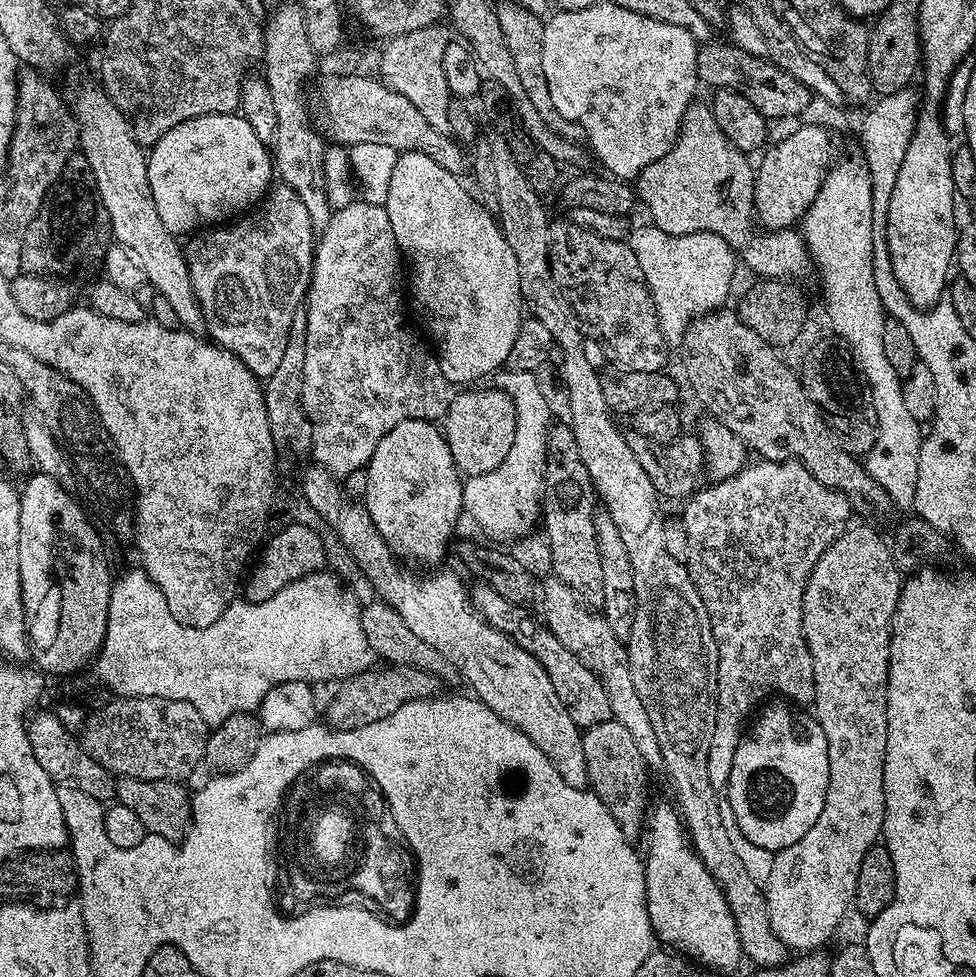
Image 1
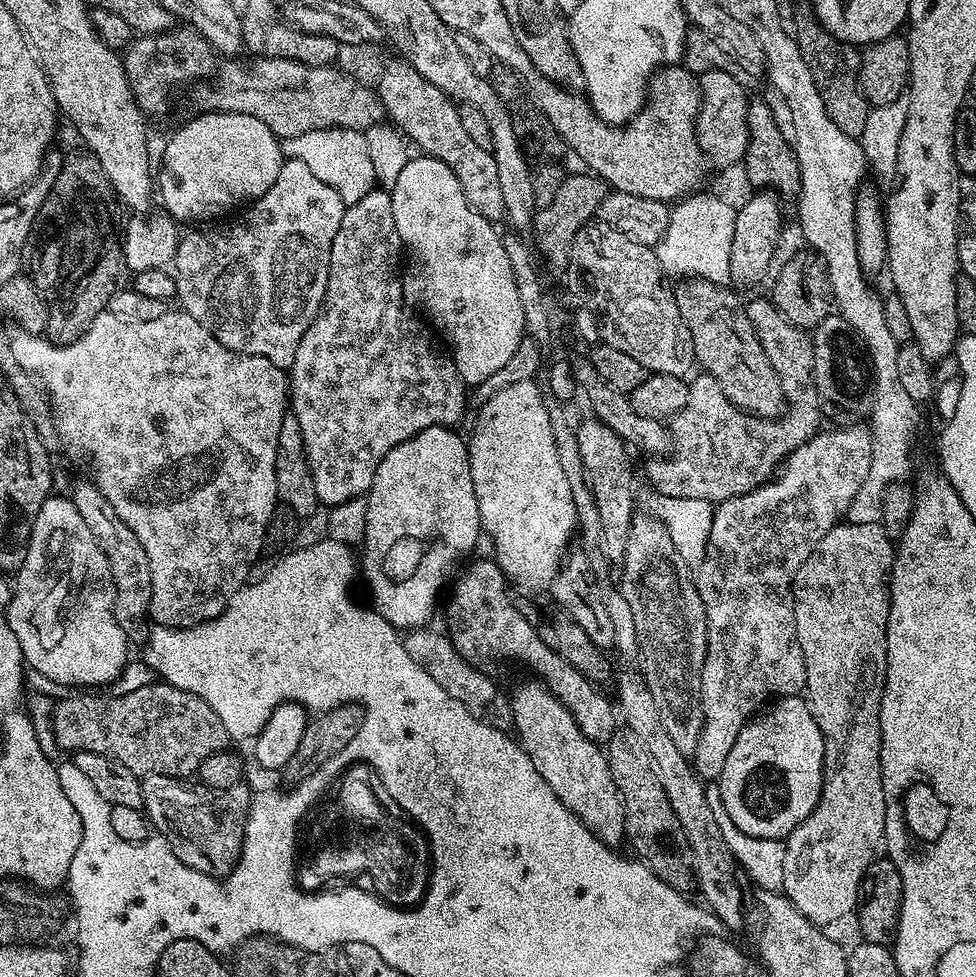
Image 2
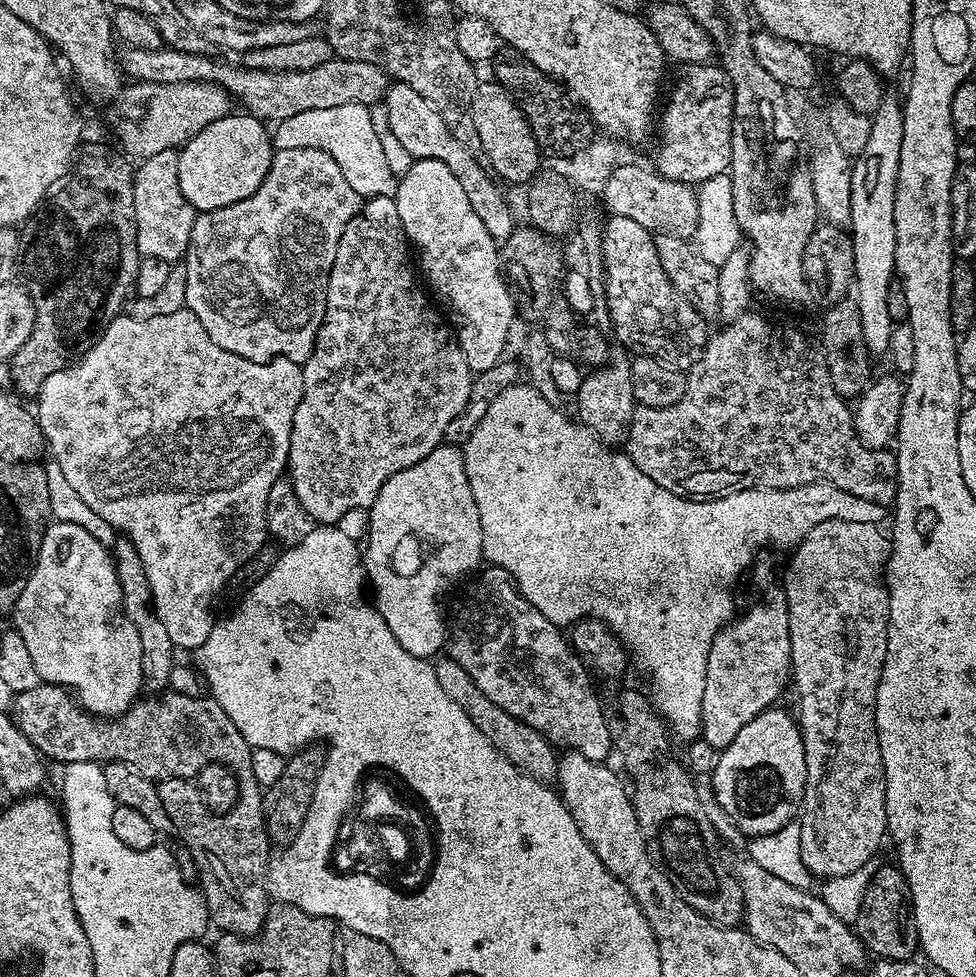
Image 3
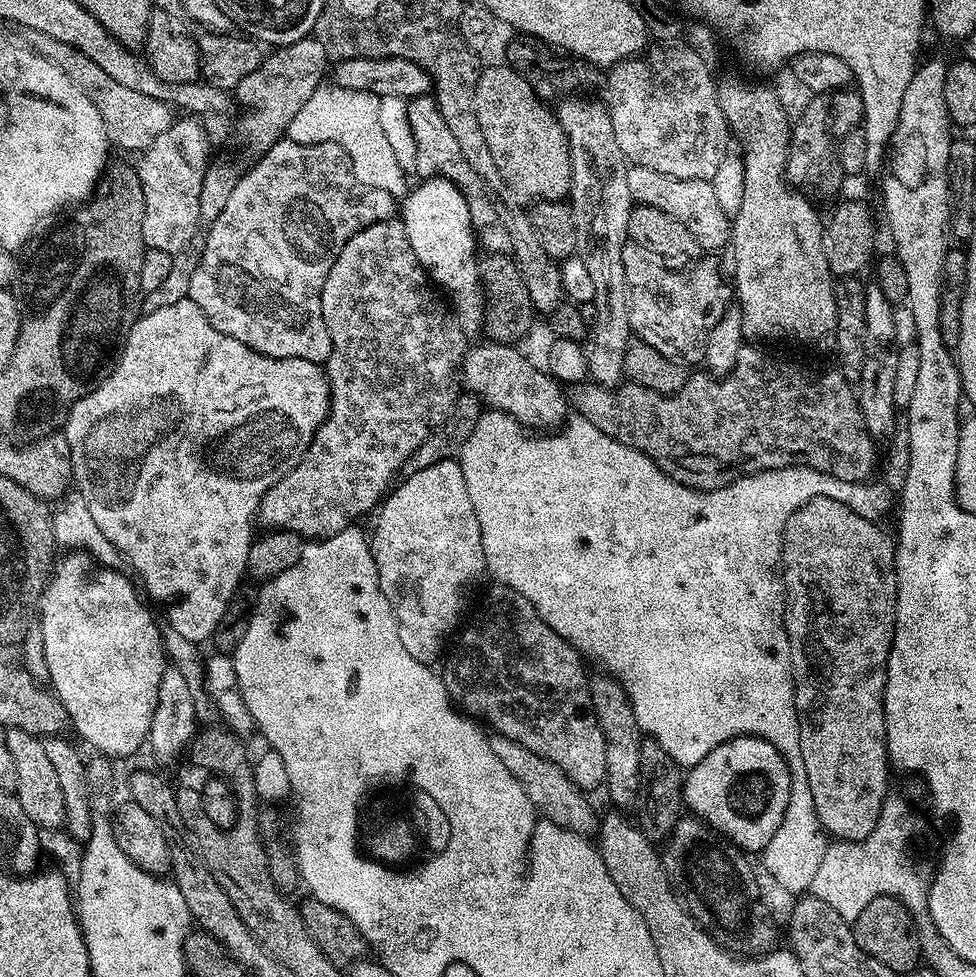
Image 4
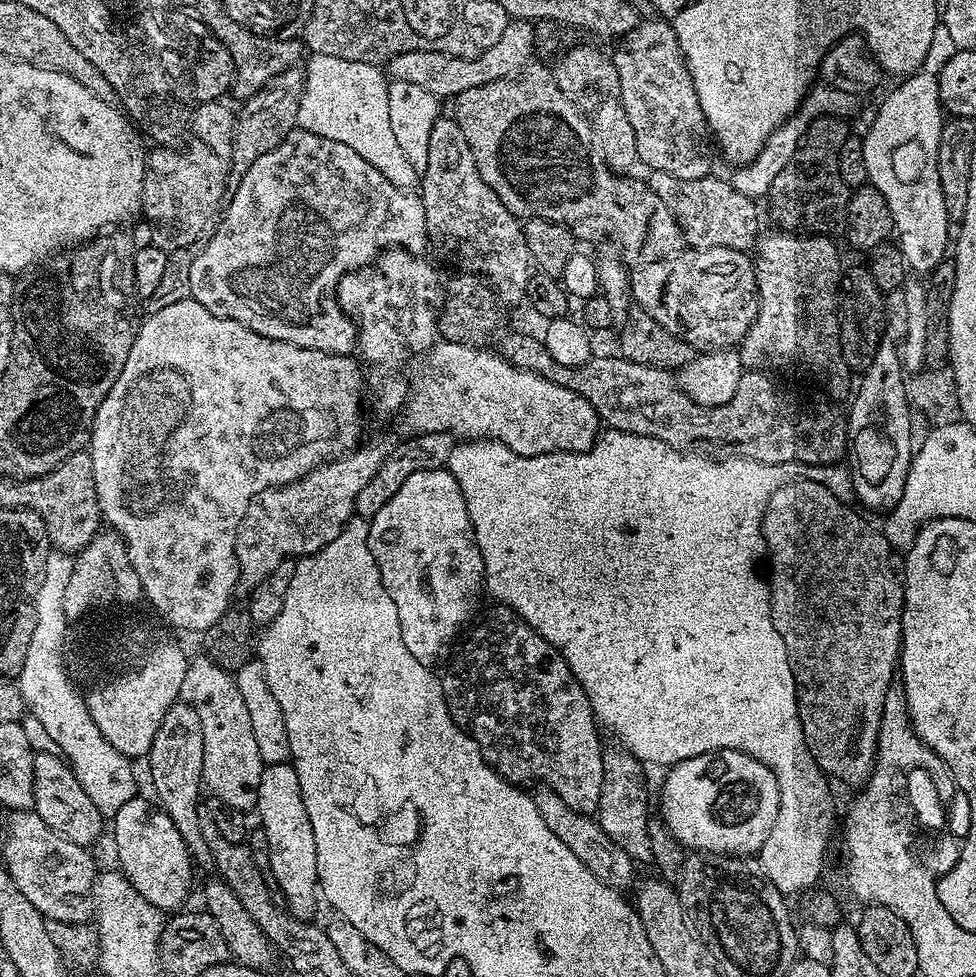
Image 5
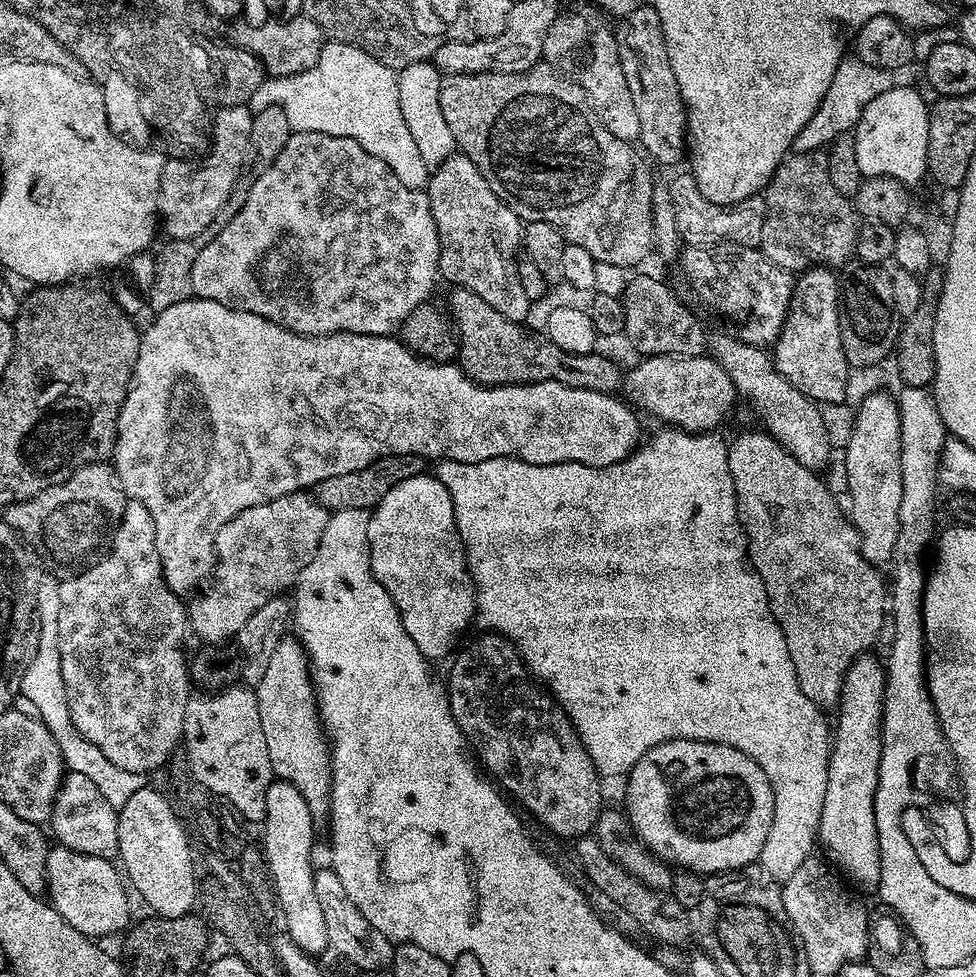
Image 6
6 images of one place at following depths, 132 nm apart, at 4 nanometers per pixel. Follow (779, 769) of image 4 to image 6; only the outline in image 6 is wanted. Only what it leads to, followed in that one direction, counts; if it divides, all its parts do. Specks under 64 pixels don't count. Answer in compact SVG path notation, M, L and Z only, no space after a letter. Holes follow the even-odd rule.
M671 740L662 742L642 758L626 774L628 785L624 788L624 804L622 811L628 818L628 825L632 827L632 833L644 843L659 860L663 860L669 866L675 866L680 870L687 870L693 874L725 874L735 868L744 868L747 864L755 865L762 854L762 845L766 843L766 834L770 834L770 826L774 822L774 794L762 766L758 762L749 760L742 750L734 750L734 746L726 746L718 742L706 742L705 740Z

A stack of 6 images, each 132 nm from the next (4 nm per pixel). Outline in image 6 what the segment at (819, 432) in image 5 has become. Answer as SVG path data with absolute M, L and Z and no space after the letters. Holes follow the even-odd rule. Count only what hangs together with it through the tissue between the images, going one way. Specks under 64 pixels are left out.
M456 286L446 308L458 337L458 367L476 384L537 384L549 380L609 394L621 387L621 373L612 372L611 362L599 356L599 351L570 354L562 346L554 346L547 335L527 332L519 323L502 318L471 287Z

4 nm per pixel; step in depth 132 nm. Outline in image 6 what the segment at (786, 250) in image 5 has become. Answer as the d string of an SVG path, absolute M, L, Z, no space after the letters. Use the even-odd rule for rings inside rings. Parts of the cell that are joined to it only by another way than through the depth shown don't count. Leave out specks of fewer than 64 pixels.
M828 266L809 268L795 277L792 301L788 303L788 316L784 319L780 337L770 348L772 362L776 365L778 374L782 374L782 378L786 378L786 382L790 382L790 386L794 386L803 396L817 401L822 406L840 404L848 396L850 369L846 354L842 350L841 315L842 301L837 273Z

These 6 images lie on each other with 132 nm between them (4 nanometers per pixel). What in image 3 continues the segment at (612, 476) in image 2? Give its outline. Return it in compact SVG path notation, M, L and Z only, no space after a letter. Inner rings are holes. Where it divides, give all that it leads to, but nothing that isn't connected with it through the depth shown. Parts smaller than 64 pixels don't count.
M616 356L602 367L593 368L585 375L582 386L574 393L579 423L589 428L605 446L620 446L628 439L628 427L637 402L632 385L632 360Z

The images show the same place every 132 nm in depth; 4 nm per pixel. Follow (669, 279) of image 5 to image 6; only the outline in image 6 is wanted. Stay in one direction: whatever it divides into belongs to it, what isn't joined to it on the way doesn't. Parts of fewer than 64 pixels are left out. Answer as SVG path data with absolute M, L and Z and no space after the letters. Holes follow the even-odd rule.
M713 244L711 246L688 246L683 249L682 257L684 256L684 272L688 275L690 283L696 287L696 292L713 308L716 312L721 312L724 316L729 316L730 319L736 323L734 329L735 335L746 341L748 344L755 344L757 346L771 346L775 344L776 339L780 337L780 331L784 325L784 319L788 316L788 303L792 301L792 289L794 287L793 281L786 275L784 269L779 268L774 262L770 262L770 258L766 258L764 253L759 248L747 248L741 244Z

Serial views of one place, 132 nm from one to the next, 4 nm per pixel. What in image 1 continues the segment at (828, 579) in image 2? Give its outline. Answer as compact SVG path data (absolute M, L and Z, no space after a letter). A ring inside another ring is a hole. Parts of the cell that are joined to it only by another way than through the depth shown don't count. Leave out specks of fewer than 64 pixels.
M864 524L858 525L857 528L855 528L855 526L845 528L841 536L822 554L822 558L818 558L818 562L814 566L814 570L806 582L806 590L804 591L804 613L802 614L802 630L804 631L804 637L806 638L806 646L810 650L810 658L814 662L814 694L816 695L814 701L814 715L816 720L820 723L820 732L826 734L828 757L830 758L830 778L828 779L828 789L826 790L826 802L822 806L822 814L818 814L818 822L814 822L814 826L810 826L810 830L806 830L806 834L802 834L802 838L798 838L798 842L794 842L794 846L786 846L780 852L773 855L772 865L770 866L770 878L768 879L767 884L763 885L764 897L768 903L768 913L772 916L772 929L774 930L774 934L784 943L785 949L792 950L792 948L797 948L795 951L800 954L808 954L813 950L823 949L825 947L824 943L835 934L836 927L843 922L844 915L847 914L848 908L850 912L849 901L851 901L856 895L858 870L862 870L862 858L866 858L866 850L870 850L872 845L881 839L884 831L884 763L886 762L886 734L888 733L888 663L890 662L890 642L892 641L892 619L896 613L896 607L898 606L901 587L902 573L899 566L894 562L889 541L884 541L874 529L867 528Z

